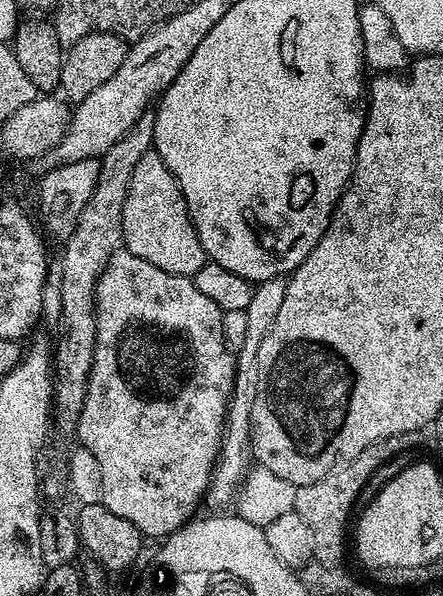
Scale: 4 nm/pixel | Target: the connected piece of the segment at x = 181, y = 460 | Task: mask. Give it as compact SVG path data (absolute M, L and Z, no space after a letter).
M126 248L115 251L109 264L101 272L95 289L95 351L93 364L89 372L89 384L85 392L85 404L77 427L78 445L93 452L97 465L101 467L101 502L109 512L129 520L148 539L174 535L192 521L199 502L204 501L207 486L211 483L211 474L215 471L215 461L219 459L219 449L223 443L223 427L227 425L227 407L231 404L231 393L235 387L235 354L232 347L223 339L223 311L209 296L204 296L191 278L177 276L173 272L161 272L157 264L133 256Z

